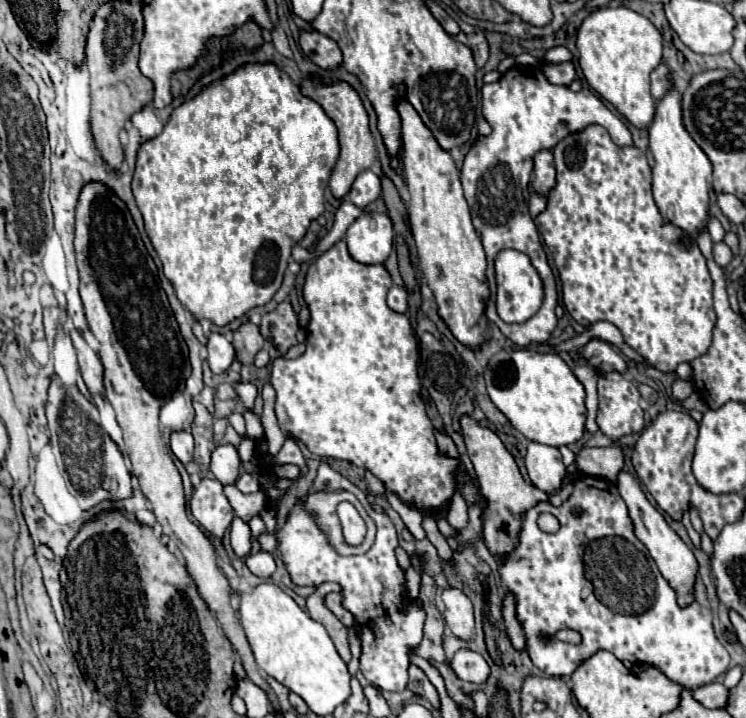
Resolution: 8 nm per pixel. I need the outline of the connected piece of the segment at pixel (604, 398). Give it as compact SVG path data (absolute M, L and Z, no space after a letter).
M619 372L599 376L599 410L597 426L609 438L621 438L643 430L643 410L639 406L641 396L633 382L625 380Z

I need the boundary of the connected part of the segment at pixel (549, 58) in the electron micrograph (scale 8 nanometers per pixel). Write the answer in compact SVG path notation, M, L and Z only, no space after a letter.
M557 46L557 48L547 50L547 54L543 56L541 62L545 62L545 64L561 64L561 62L567 62L567 60L571 60L571 52L565 46Z

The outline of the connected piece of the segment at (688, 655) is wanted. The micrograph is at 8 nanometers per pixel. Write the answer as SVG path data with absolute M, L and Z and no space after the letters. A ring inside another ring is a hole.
M581 474L581 478L573 482L573 492L569 500L565 500L561 506L553 506L551 502L543 500L527 510L523 514L519 530L519 544L515 546L515 550L511 550L511 554L503 554L503 558L497 558L497 566L505 590L515 598L515 616L527 638L529 658L547 676L569 676L585 658L589 658L597 650L609 650L623 662L647 662L667 674L667 678L679 682L683 688L689 690L709 684L717 676L727 672L729 652L723 648L713 632L711 610L703 608L699 602L679 606L675 590L661 576L653 558L647 554L647 548L635 538L627 506L619 496L615 484L609 484L603 478ZM541 512L549 512L559 520L561 526L555 534L539 530L537 518ZM593 540L595 570L593 574L587 574L583 554ZM565 628L579 632L583 638L581 644L569 644L553 638L559 630ZM539 632L547 634L549 642L543 642L539 638Z

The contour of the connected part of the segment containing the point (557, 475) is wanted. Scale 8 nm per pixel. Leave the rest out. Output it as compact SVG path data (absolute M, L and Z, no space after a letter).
M529 442L527 446L525 468L531 482L547 494L555 494L555 490L563 484L563 478L567 474L559 450L537 442Z

